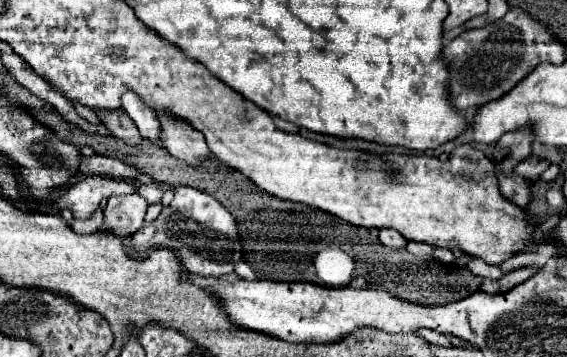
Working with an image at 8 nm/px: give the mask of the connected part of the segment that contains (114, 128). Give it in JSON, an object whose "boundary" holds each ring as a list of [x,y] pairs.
{"boundary":[[[100,111],[98,117],[108,127],[108,131],[114,137],[122,139],[124,143],[128,143],[128,145],[140,145],[142,143],[142,137],[136,131],[136,125],[132,123],[132,119],[126,113],[120,113],[120,111]]]}

